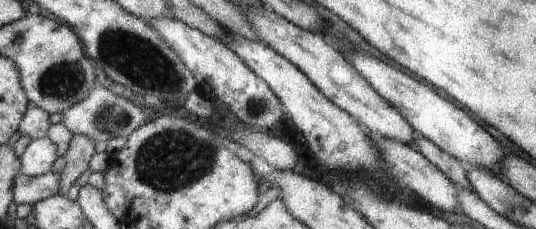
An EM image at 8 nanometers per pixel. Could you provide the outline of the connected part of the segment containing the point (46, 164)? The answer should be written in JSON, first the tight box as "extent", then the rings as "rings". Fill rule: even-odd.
{"extent":[22,136,57,177],"rings":[[[45,136],[31,142],[29,148],[22,154],[24,162],[23,173],[32,177],[40,177],[51,171],[53,162],[57,160],[55,144]]]}

